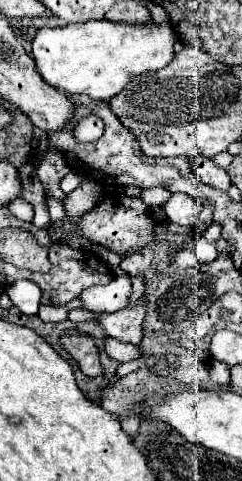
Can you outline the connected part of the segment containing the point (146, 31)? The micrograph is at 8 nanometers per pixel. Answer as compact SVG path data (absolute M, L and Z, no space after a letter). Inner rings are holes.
M94 20L60 28L40 28L32 42L32 58L40 76L52 88L66 94L86 94L94 100L110 100L132 78L168 66L174 58L174 44L176 36L168 22L128 26L128 22Z

